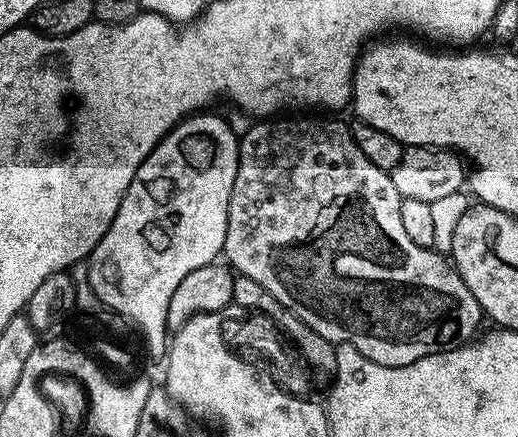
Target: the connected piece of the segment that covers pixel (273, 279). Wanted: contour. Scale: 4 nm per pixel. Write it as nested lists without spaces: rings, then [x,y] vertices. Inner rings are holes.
[[[279,116],[274,120],[259,120],[249,128],[249,132],[239,143],[239,163],[237,164],[237,176],[233,180],[233,192],[229,200],[229,216],[227,217],[227,231],[225,232],[225,244],[223,245],[223,254],[229,263],[232,271],[238,272],[242,277],[249,280],[257,280],[257,284],[261,284],[261,288],[265,288],[265,292],[269,292],[269,296],[273,296],[282,306],[289,308],[289,312],[293,312],[293,316],[297,316],[305,324],[309,324],[309,328],[313,328],[313,332],[317,332],[317,336],[325,336],[325,340],[336,344],[346,344],[357,348],[357,352],[361,352],[361,356],[365,356],[369,360],[373,360],[382,366],[404,366],[405,364],[413,364],[417,360],[421,360],[430,354],[437,352],[445,352],[452,350],[458,346],[465,346],[472,341],[480,333],[479,325],[485,322],[483,309],[477,304],[477,300],[473,296],[473,292],[469,292],[469,288],[465,284],[465,280],[461,280],[461,276],[455,271],[454,265],[446,257],[443,258],[438,254],[438,249],[430,246],[422,246],[421,244],[413,244],[413,240],[409,240],[409,235],[405,232],[405,227],[401,225],[401,204],[402,196],[397,192],[397,188],[393,184],[390,173],[388,171],[377,168],[377,164],[369,164],[369,160],[361,152],[361,148],[357,148],[357,144],[353,140],[350,129],[339,122],[334,122],[331,116],[311,116],[315,118],[287,118],[291,116]]]

